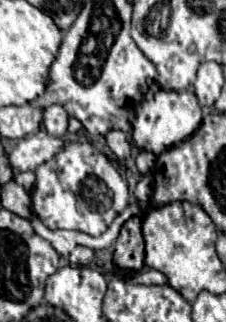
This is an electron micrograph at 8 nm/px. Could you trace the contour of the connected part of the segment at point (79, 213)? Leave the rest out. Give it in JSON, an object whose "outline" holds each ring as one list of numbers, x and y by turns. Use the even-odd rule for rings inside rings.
{"outline":[[70,141,64,151,60,151,56,157,52,157,44,165,40,165,34,173,36,173,36,185,30,193,32,209,42,219,42,223,48,225,48,229,76,229,76,231,88,233,92,237,98,237,108,229,108,225,116,219,116,215,122,213,124,207,128,205,130,191,128,191,126,179,118,173,114,163,104,153,100,153,96,147,92,147,90,143,72,143]]}

